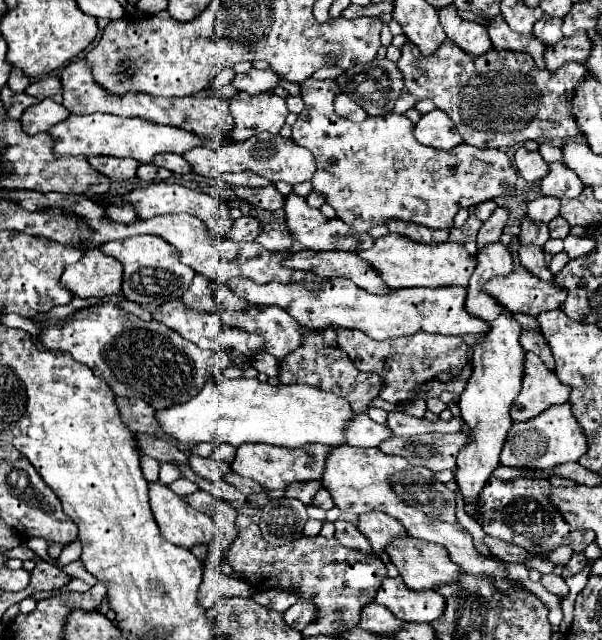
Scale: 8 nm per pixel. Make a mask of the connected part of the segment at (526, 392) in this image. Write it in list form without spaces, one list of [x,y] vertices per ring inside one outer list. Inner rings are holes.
[[[525,352],[521,392],[511,404],[513,422],[527,422],[539,416],[553,404],[569,400],[571,388],[561,384],[553,370],[549,370],[533,352]]]

